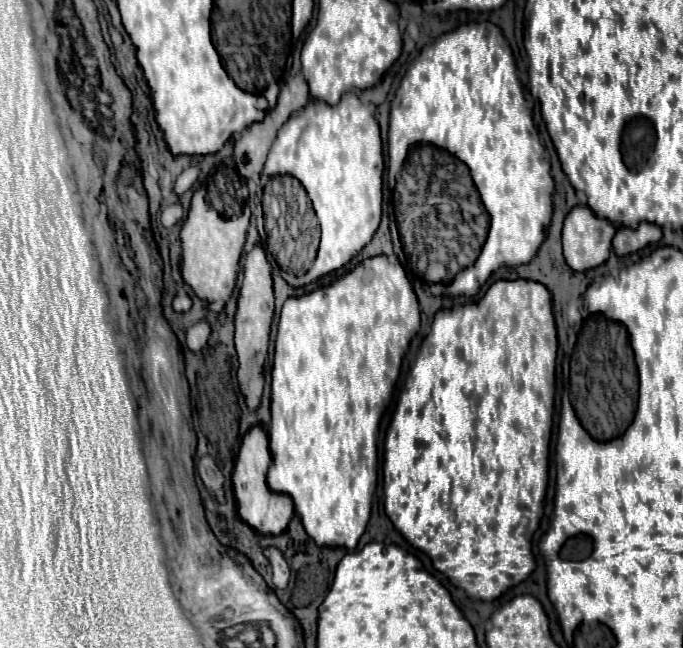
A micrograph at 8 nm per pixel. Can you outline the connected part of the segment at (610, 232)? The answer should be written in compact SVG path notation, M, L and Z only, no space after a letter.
M587 205L573 207L563 225L563 253L567 265L575 271L585 271L607 261L615 231L609 219L597 217Z

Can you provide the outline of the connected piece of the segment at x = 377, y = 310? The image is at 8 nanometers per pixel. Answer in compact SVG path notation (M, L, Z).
M377 255L371 259L361 261L353 271L345 273L341 279L327 287L319 287L311 293L301 297L289 297L281 309L279 317L279 331L275 339L275 359L273 359L273 373L271 373L271 429L269 429L269 443L271 443L271 457L273 463L267 473L267 485L277 493L287 493L295 501L295 511L299 513L305 531L317 545L327 547L347 547L355 549L359 537L365 531L365 525L371 515L371 499L377 483L377 429L379 429L379 411L385 411L387 399L391 399L391 391L399 377L399 367L403 355L409 347L409 341L421 327L419 317L419 303L417 295L411 287L411 281L399 263L391 263L387 255Z

